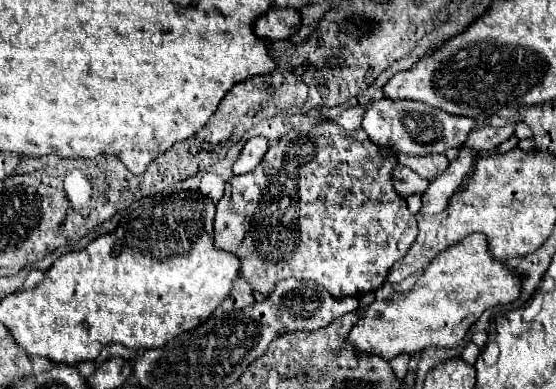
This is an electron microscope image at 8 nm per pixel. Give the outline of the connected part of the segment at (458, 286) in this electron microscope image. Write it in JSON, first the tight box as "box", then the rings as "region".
{"box":[347,233,521,361],"region":[[[475,233],[457,243],[455,247],[443,251],[443,255],[435,257],[407,295],[391,291],[389,283],[379,287],[377,299],[363,311],[363,317],[359,317],[359,325],[353,327],[347,339],[351,339],[359,351],[375,353],[379,357],[385,357],[387,361],[399,353],[413,355],[415,351],[421,351],[425,347],[455,347],[461,343],[469,327],[481,317],[485,309],[503,303],[513,303],[519,299],[519,293],[521,293],[519,275],[491,255],[489,241],[483,233]]]}

